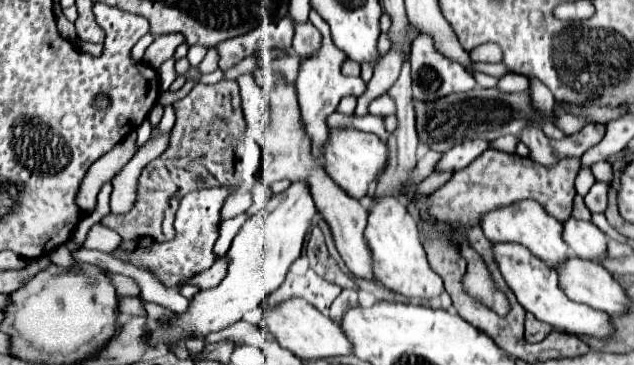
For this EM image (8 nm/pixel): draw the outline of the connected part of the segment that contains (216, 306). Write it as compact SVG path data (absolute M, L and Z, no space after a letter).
M293 183L287 191L273 195L267 207L259 211L255 217L247 219L235 235L231 249L227 251L229 265L225 279L213 289L199 291L191 299L189 309L177 315L171 323L151 325L147 333L151 349L155 349L159 343L171 347L189 337L205 337L207 333L237 323L239 319L243 319L245 313L257 309L283 283L289 265L301 255L309 221L315 213L315 203L305 183Z

